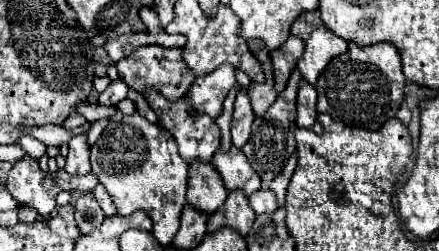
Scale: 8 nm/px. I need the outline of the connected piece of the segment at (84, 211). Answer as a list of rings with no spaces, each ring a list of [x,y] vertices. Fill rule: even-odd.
[[[92,192],[88,194],[82,194],[78,200],[76,200],[76,222],[78,222],[78,228],[82,234],[88,234],[92,232],[94,228],[98,228],[104,220],[104,212],[102,208],[98,206],[96,198]]]

